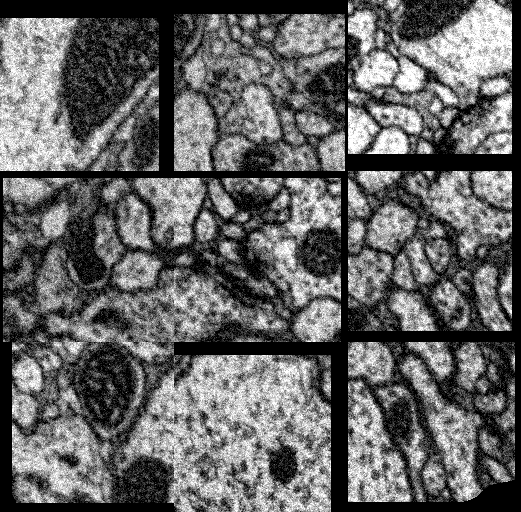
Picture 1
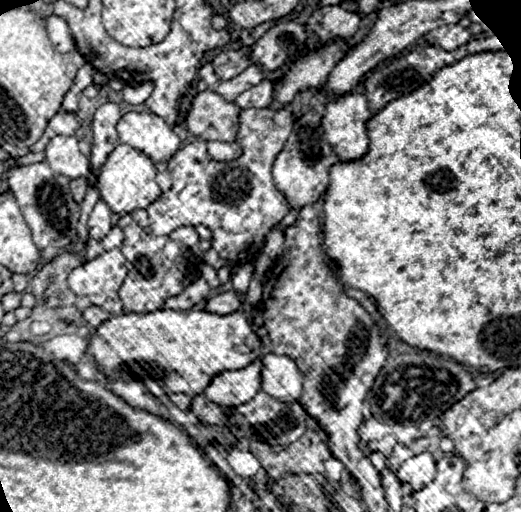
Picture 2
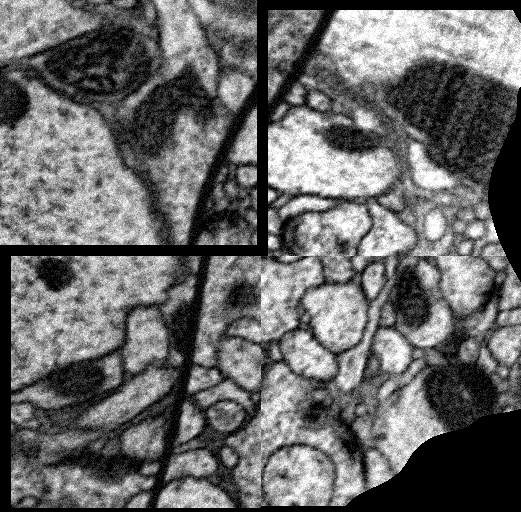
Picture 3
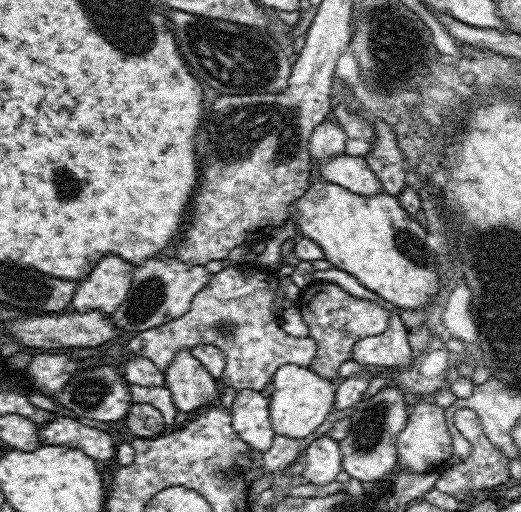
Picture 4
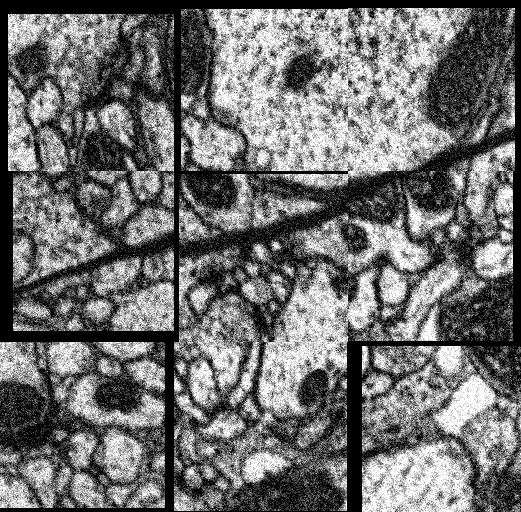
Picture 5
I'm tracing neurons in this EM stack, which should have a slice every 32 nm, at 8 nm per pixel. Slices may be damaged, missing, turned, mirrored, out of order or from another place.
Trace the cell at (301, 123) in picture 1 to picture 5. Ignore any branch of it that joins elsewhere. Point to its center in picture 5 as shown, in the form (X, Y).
(154, 376)

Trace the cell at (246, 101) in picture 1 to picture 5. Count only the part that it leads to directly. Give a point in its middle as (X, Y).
(202, 384)

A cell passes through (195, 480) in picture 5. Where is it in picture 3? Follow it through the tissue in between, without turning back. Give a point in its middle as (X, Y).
(476, 230)

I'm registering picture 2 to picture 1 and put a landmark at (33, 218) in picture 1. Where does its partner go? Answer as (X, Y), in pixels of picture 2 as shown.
(244, 485)

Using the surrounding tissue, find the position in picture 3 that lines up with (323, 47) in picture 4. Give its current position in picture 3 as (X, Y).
(174, 7)

